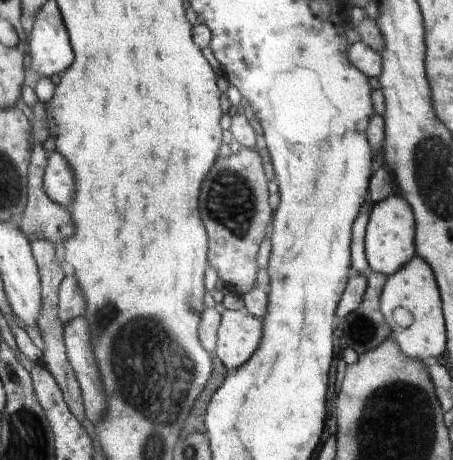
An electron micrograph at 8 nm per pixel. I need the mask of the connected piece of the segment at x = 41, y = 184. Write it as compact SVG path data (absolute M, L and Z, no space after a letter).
M43 143L36 144L33 149L33 159L29 168L29 205L21 217L21 228L33 243L34 240L47 240L60 247L67 236L72 234L72 223L69 212L62 208L47 193L45 174L49 168L49 158Z

